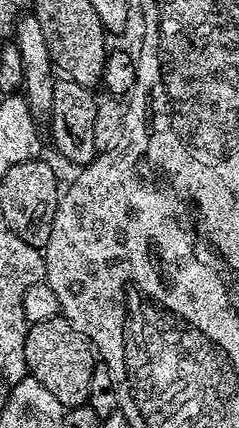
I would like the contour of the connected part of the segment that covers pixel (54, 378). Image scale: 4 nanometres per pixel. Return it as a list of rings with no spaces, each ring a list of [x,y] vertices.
[[[60,315],[45,319],[45,323],[30,326],[25,339],[25,363],[30,376],[41,383],[57,398],[64,410],[86,405],[89,399],[89,379],[93,379],[93,367],[97,363],[97,350],[73,323]]]

